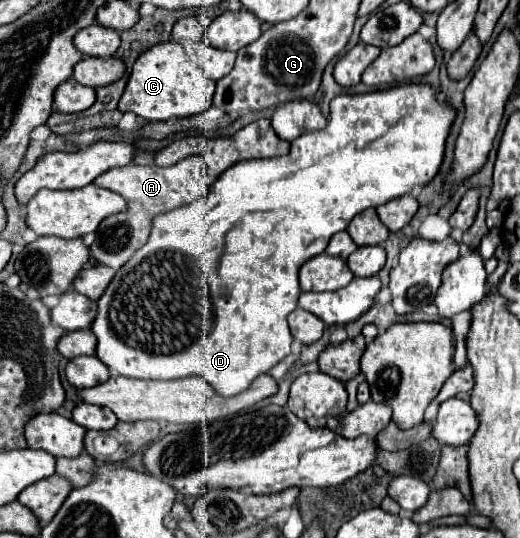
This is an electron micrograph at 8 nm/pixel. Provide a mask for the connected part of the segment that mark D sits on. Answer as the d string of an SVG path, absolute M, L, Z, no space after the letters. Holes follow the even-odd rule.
M407 83L383 91L363 93L363 95L339 95L331 101L327 127L323 131L303 133L301 137L297 137L291 143L287 155L269 157L269 159L247 159L235 163L233 167L229 167L219 175L219 179L211 185L207 197L193 201L191 205L177 207L173 211L157 215L153 219L153 229L145 247L137 249L137 253L133 253L133 257L115 273L113 281L109 283L109 289L105 289L105 293L97 301L97 317L91 325L91 331L97 337L97 351L95 351L97 359L105 363L111 371L117 371L119 375L133 379L181 379L187 375L201 375L223 397L233 397L249 389L249 385L259 375L267 373L273 365L277 365L283 357L291 353L293 337L287 327L287 315L297 309L297 299L301 295L297 281L299 267L307 259L323 253L331 235L343 231L357 213L369 207L379 207L401 195L407 195L415 187L425 187L439 173L445 157L445 141L449 137L451 125L455 123L459 111L447 101L439 101L437 93L439 91L429 83ZM143 331L149 331L149 335L153 333L153 337L143 337Z

